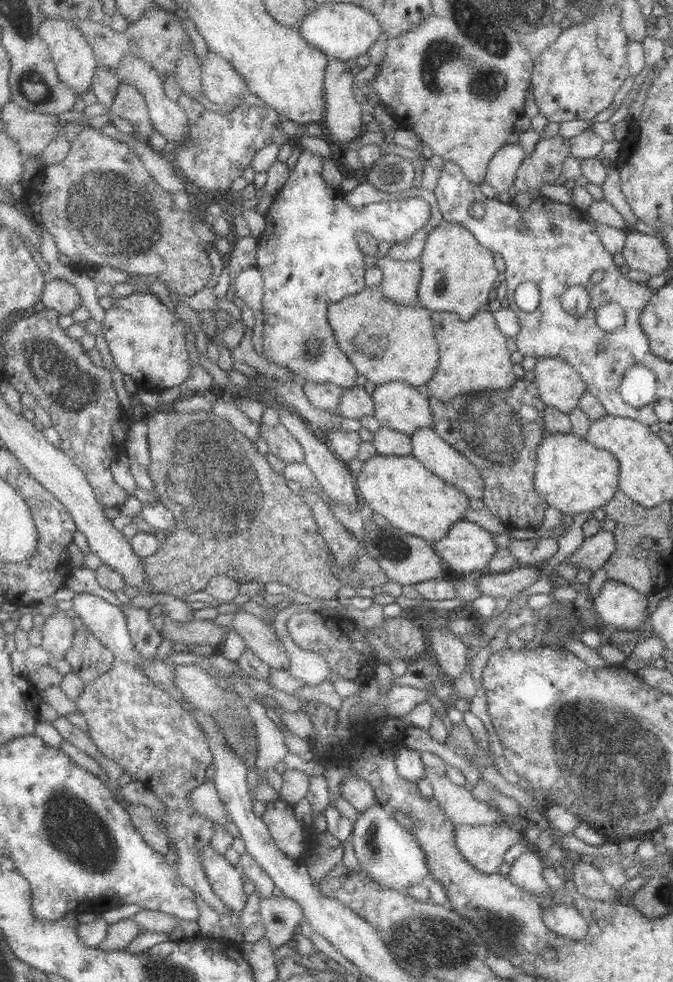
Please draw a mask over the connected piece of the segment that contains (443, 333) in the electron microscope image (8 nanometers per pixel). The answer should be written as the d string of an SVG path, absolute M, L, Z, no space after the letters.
M489 309L480 311L472 320L465 321L460 314L434 311L433 319L441 345L441 368L424 391L436 400L452 402L458 396L471 395L486 389L502 392L514 388L519 377L512 360L509 337L500 328L496 313Z

